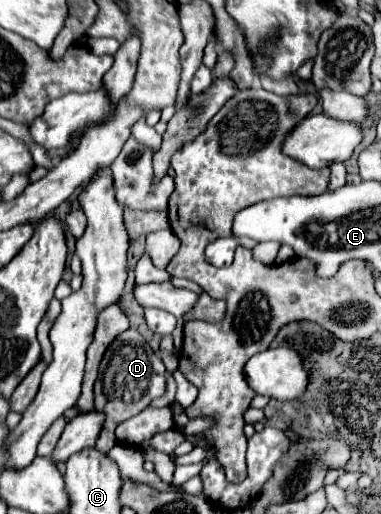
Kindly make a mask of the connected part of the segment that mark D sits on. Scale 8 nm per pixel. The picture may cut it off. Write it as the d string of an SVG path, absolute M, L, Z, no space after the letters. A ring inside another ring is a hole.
M136 329L120 333L108 345L108 351L104 353L104 357L100 361L100 373L98 373L98 379L94 385L94 405L98 411L106 413L104 429L96 441L96 447L100 451L108 453L116 445L116 435L114 435L116 425L138 415L144 407L150 405L150 401L154 397L164 395L164 391L166 391L164 373L166 371L162 365L164 363L158 357L158 353L148 345L148 341ZM158 367L162 367L162 373L158 371Z

